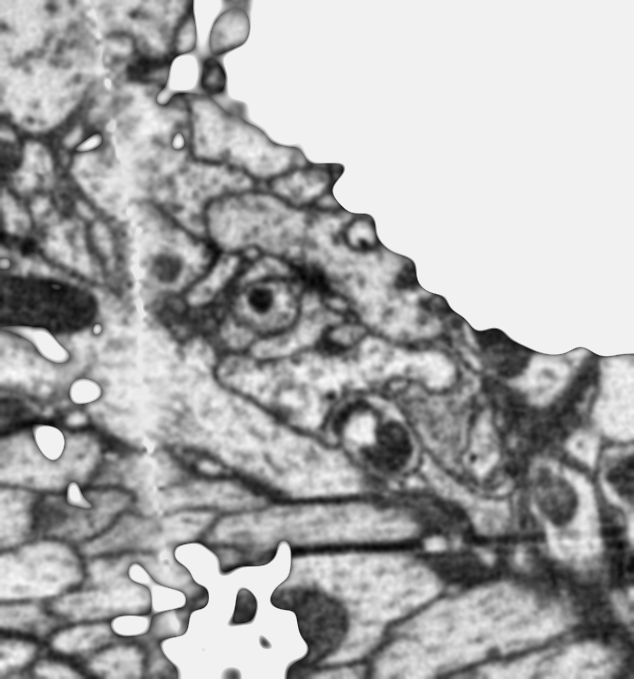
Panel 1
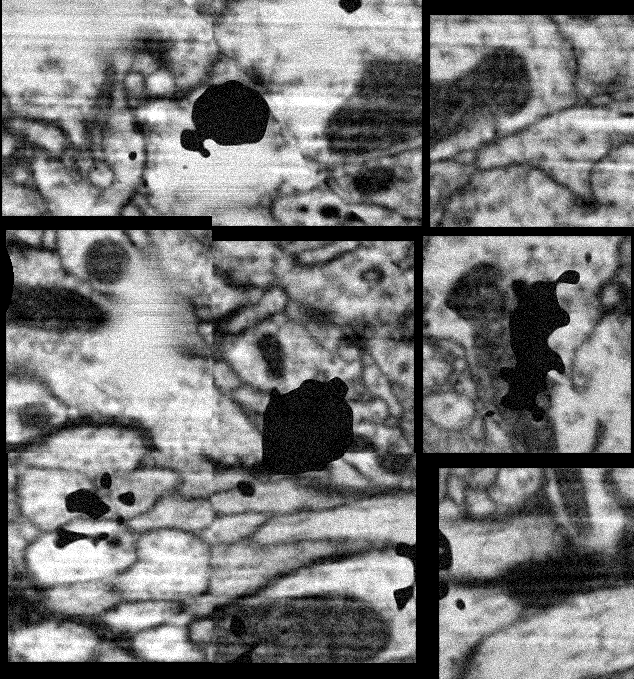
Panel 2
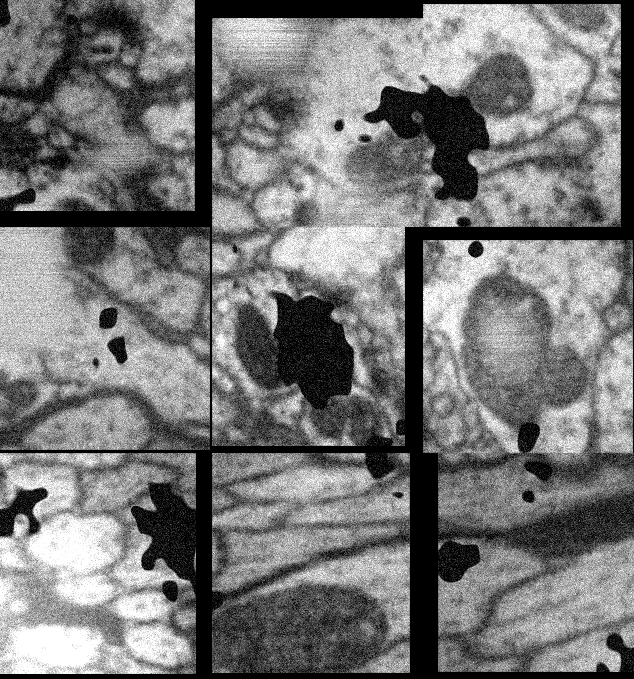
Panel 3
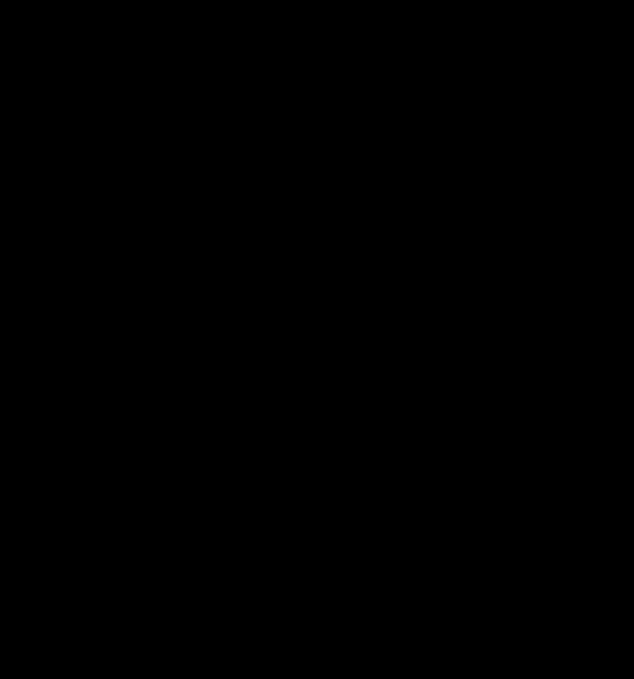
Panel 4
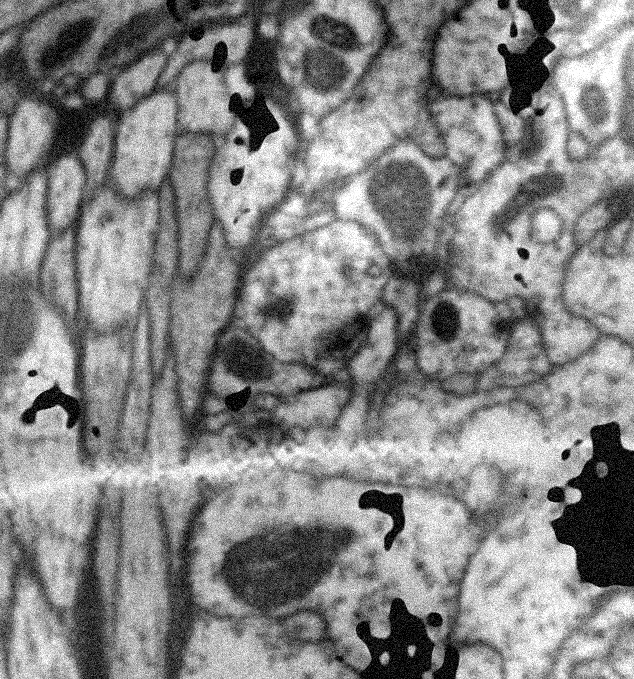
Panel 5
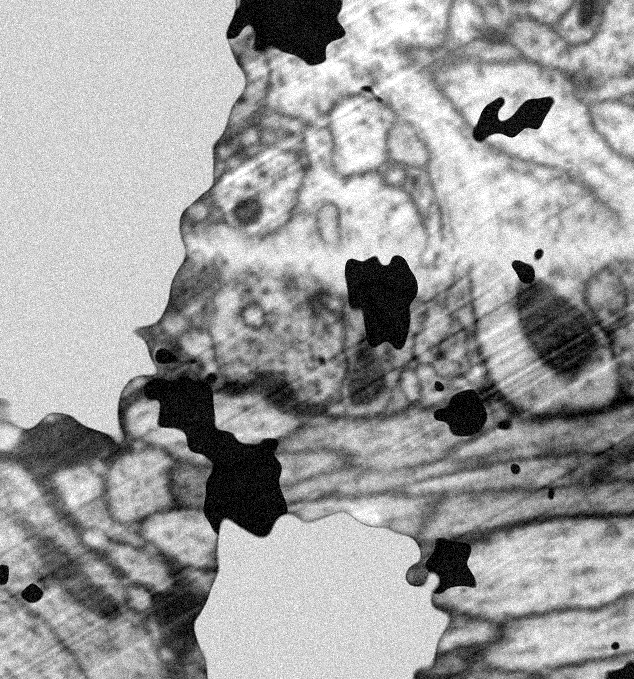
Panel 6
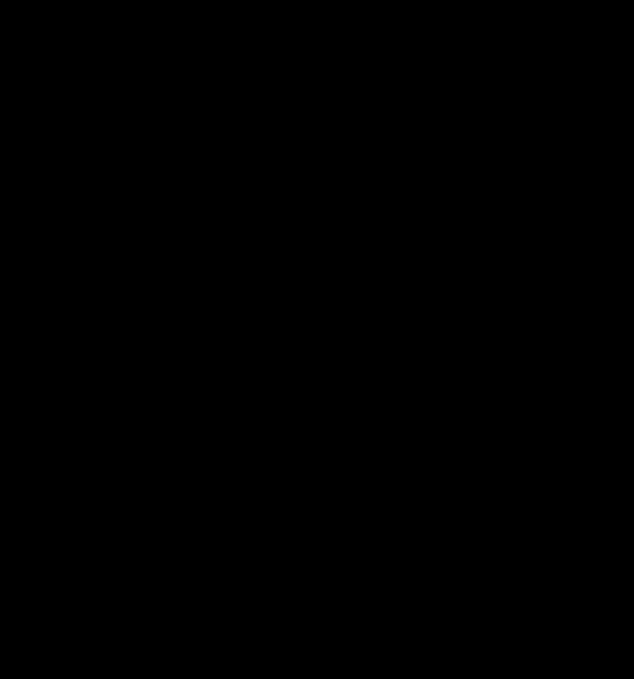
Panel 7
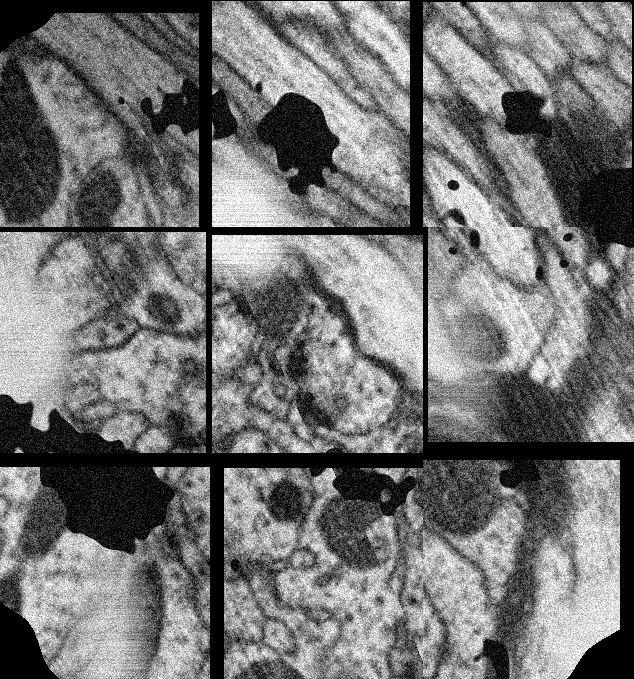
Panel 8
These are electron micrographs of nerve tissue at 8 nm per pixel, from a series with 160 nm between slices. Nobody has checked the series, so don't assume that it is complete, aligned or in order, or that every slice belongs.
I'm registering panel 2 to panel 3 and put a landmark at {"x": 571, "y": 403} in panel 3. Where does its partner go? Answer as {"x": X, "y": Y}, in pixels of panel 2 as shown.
{"x": 584, "y": 414}

